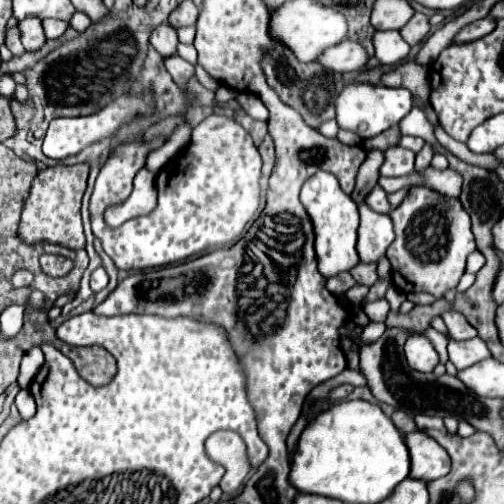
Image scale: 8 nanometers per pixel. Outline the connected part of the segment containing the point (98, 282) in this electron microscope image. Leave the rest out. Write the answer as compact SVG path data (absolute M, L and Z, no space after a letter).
M100 266L100 268L96 268L96 270L92 272L90 288L92 288L92 292L100 292L106 284L108 284L108 274L106 274L106 270Z

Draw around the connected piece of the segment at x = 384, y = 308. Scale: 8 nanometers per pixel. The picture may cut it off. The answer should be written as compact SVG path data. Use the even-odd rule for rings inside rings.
M382 298L382 300L376 300L376 302L370 302L364 306L364 314L372 320L372 322L384 322L386 320L386 314L390 310L390 304Z

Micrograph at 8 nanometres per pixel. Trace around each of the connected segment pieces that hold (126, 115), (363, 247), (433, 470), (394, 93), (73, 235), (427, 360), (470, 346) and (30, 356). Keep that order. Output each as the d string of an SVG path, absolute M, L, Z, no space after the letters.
M124 96L124 98L118 98L116 102L108 104L104 110L100 110L96 114L90 114L90 116L54 118L50 122L50 128L48 128L46 138L44 138L44 154L48 158L54 158L54 160L64 160L68 156L74 156L80 150L84 150L86 146L92 146L106 136L112 136L126 120L130 120L134 114L140 114L140 112L144 112L144 96L140 96L140 98Z
M366 204L360 206L360 228L356 252L360 262L376 262L386 254L386 248L394 240L392 220L388 214L378 214Z
M414 430L404 436L404 442L410 452L410 478L430 482L448 474L450 456L438 442L434 442L434 438L420 430Z
M352 82L344 86L340 96L334 102L336 122L342 130L350 130L360 138L374 138L380 132L396 126L412 110L412 94L406 88L388 88L382 84Z
M86 162L74 166L52 166L38 172L32 182L30 196L24 202L20 224L18 224L18 238L24 244L58 244L70 250L84 248L84 232L80 220L80 202L86 190L90 166Z
M410 336L404 346L404 352L406 352L408 366L412 370L432 372L434 366L438 364L438 354L426 336Z
M472 338L472 340L450 340L448 342L448 358L456 366L456 370L464 370L484 358L490 358L490 350L484 340Z
M34 347L28 354L24 354L22 366L20 366L20 376L18 376L20 388L28 388L30 386L30 382L39 373L44 361L44 354L40 347Z

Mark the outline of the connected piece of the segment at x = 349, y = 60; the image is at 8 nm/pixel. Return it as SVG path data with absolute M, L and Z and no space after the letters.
M344 40L336 46L330 46L328 50L324 50L318 58L318 64L322 64L324 68L332 70L332 72L352 72L352 70L360 70L366 66L368 62L368 54L366 50L352 40Z

